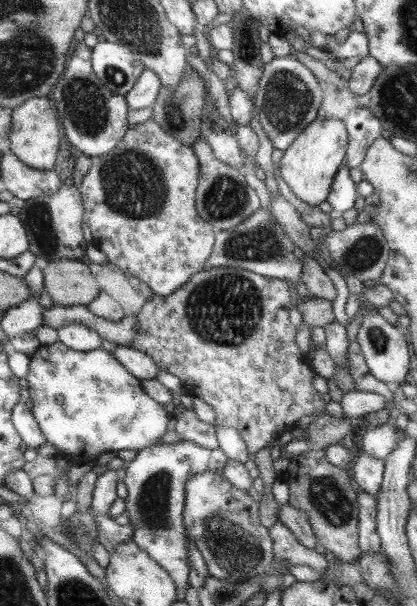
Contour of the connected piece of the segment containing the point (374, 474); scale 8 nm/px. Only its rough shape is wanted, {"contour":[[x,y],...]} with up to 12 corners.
{"contour":[[364,453],[353,456],[354,481],[364,493],[380,493],[384,460]]}

